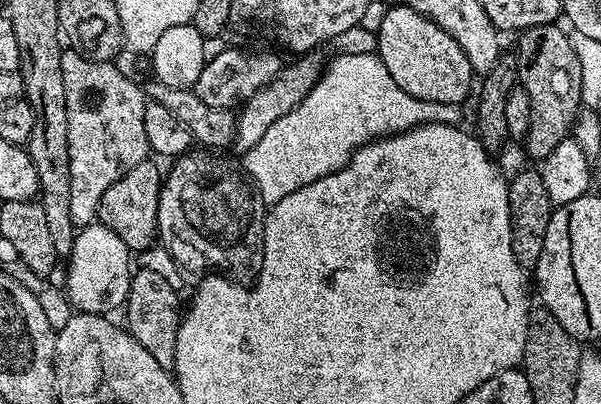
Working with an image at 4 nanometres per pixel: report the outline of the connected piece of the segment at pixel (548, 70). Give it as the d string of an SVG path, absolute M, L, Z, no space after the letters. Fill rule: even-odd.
M560 25L536 26L535 28L527 28L520 31L515 47L517 56L517 80L518 83L527 92L527 96L531 100L531 124L527 128L523 145L525 150L534 160L540 160L551 156L551 151L564 138L570 137L573 122L577 118L577 114L582 110L581 90L580 90L580 64L579 58L576 56L575 48L572 46L572 40L568 33L560 30Z

